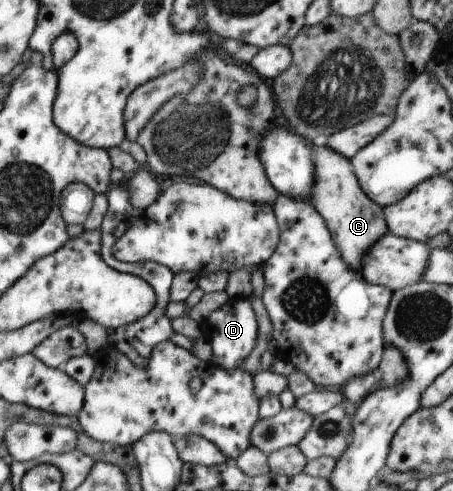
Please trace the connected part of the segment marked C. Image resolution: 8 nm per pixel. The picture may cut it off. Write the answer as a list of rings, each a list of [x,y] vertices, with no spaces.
[[[321,140],[313,142],[313,163],[316,169],[315,178],[320,178],[318,200],[312,200],[312,206],[322,212],[322,220],[329,228],[333,240],[338,240],[338,250],[341,258],[350,264],[350,268],[358,271],[362,268],[360,260],[366,250],[375,244],[386,232],[385,218],[382,218],[380,208],[365,195],[353,172],[352,161],[342,154],[326,148]]]

